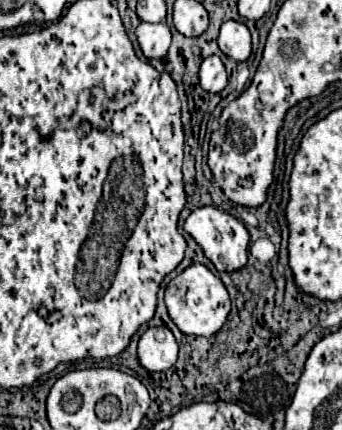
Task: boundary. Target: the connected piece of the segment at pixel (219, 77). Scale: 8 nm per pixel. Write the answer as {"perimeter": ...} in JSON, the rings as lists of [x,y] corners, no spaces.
{"perimeter":[[[216,55],[206,57],[200,65],[198,79],[200,79],[200,87],[204,91],[220,93],[228,83],[228,75],[226,75],[226,69],[224,69],[224,63],[220,61],[220,57],[216,57]]]}

